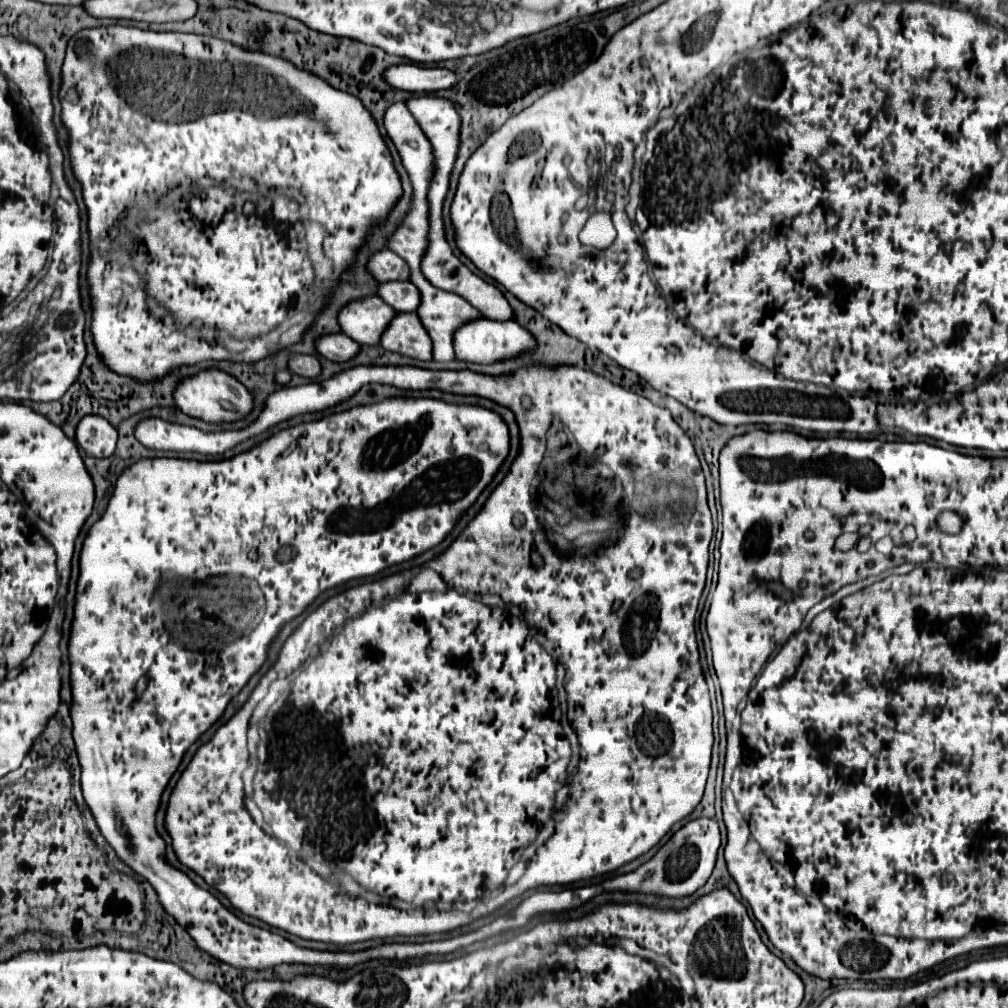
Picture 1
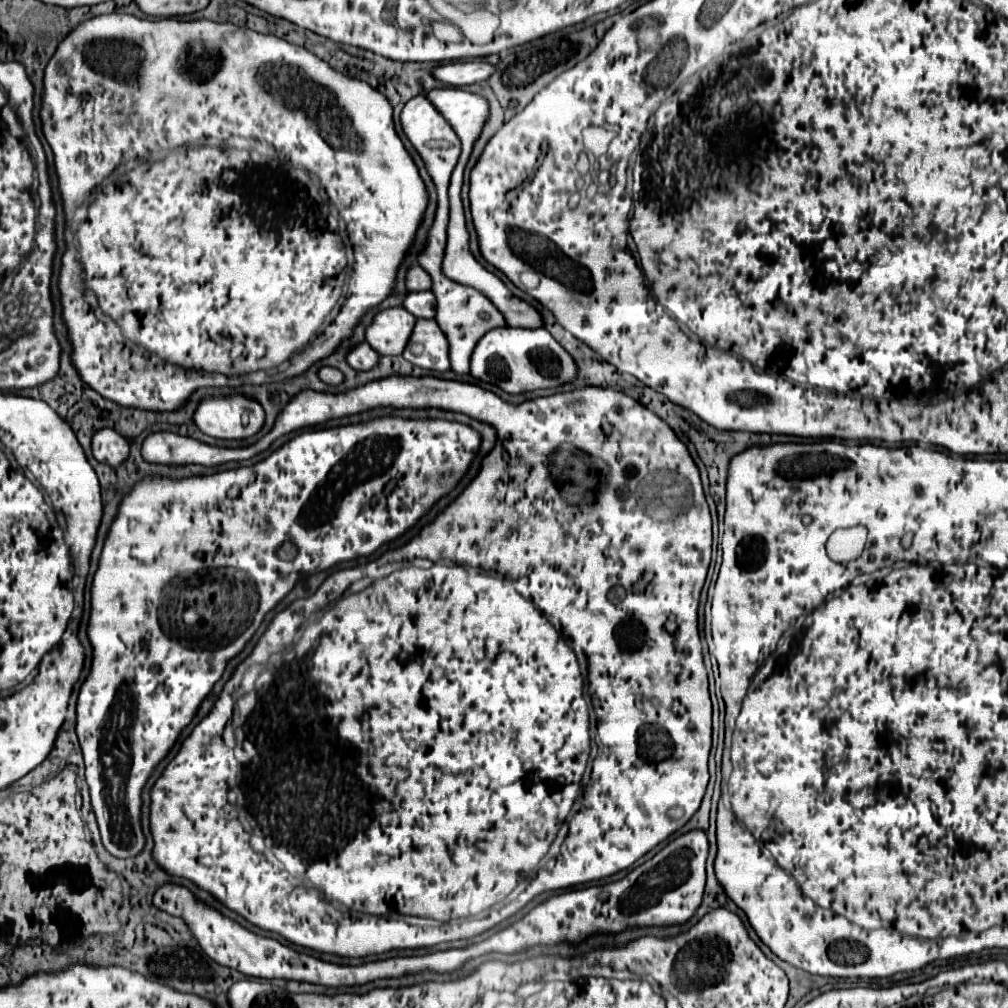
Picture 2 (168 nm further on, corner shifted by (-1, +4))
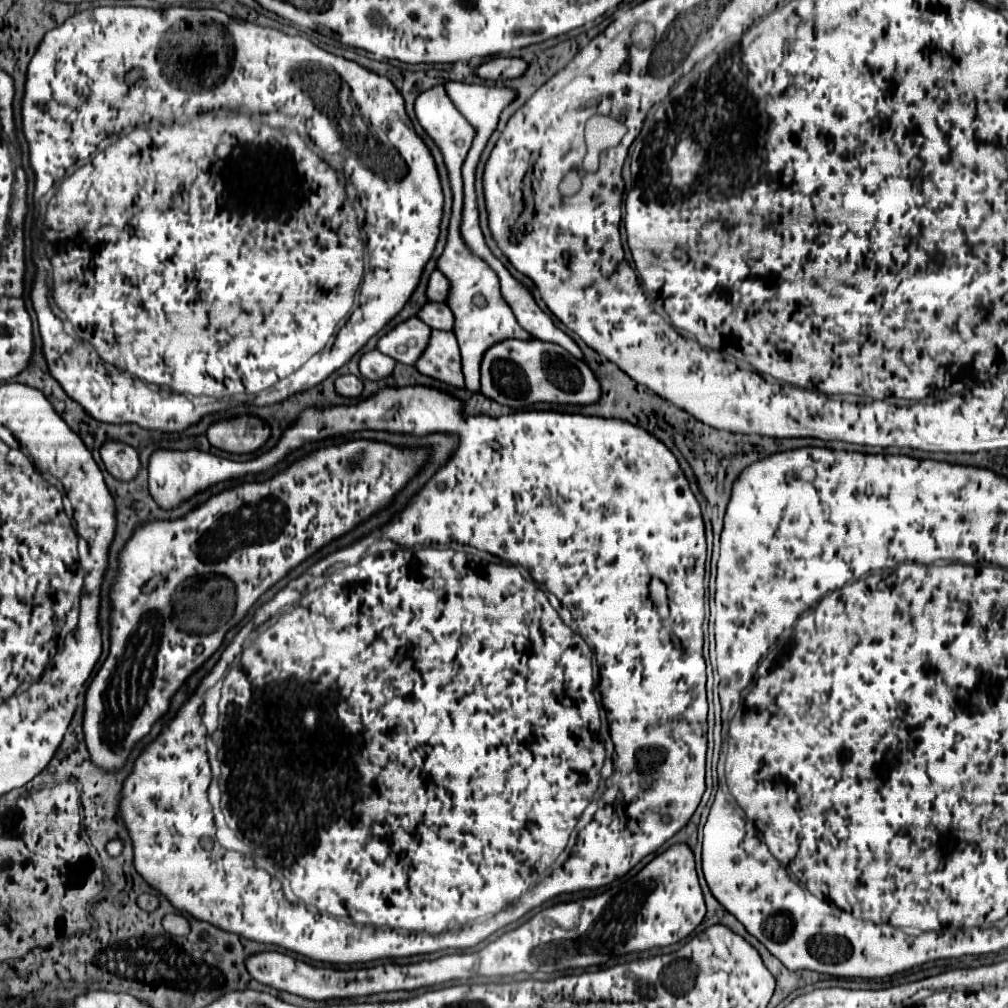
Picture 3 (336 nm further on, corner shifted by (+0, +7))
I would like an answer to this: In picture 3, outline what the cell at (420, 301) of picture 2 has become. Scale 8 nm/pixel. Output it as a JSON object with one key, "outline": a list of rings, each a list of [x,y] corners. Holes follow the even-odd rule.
{"outline":[[[427,303],[419,311],[419,319],[425,321],[431,329],[441,329],[441,331],[453,331],[453,311],[449,309],[447,303]]]}

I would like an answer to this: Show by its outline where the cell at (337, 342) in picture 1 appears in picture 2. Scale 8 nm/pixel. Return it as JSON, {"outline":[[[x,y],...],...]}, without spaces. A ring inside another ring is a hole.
{"outline":[[[360,342],[356,344],[348,354],[346,354],[346,362],[354,368],[354,370],[370,370],[378,364],[380,354],[376,350],[370,348],[368,342]]]}

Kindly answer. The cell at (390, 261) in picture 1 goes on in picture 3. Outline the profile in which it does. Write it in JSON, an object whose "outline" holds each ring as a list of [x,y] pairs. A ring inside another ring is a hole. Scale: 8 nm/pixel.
{"outline":[[[433,271],[427,287],[427,297],[429,301],[439,301],[445,303],[449,297],[449,279],[441,271]]]}

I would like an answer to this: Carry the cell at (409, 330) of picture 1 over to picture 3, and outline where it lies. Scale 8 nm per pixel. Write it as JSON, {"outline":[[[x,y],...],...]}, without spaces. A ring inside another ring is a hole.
{"outline":[[[433,329],[429,347],[417,361],[417,371],[437,379],[451,387],[465,387],[463,373],[461,373],[461,357],[459,357],[459,345],[453,333],[437,331]]]}

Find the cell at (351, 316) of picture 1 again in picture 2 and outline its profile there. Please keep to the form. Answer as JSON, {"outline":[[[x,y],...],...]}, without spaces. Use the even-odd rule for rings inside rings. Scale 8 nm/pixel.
{"outline":[[[402,306],[386,308],[372,318],[372,324],[366,328],[364,336],[378,354],[396,356],[402,354],[406,340],[410,338],[410,332],[414,328],[414,322],[416,318]]]}

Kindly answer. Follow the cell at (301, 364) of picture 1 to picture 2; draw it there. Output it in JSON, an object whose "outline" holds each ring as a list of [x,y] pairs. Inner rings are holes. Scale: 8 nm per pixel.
{"outline":[[[322,366],[320,370],[318,370],[318,378],[322,380],[322,382],[326,382],[326,384],[340,384],[342,380],[344,380],[344,376],[342,376],[342,372],[340,370],[336,370],[336,368],[330,368],[330,366]]]}

